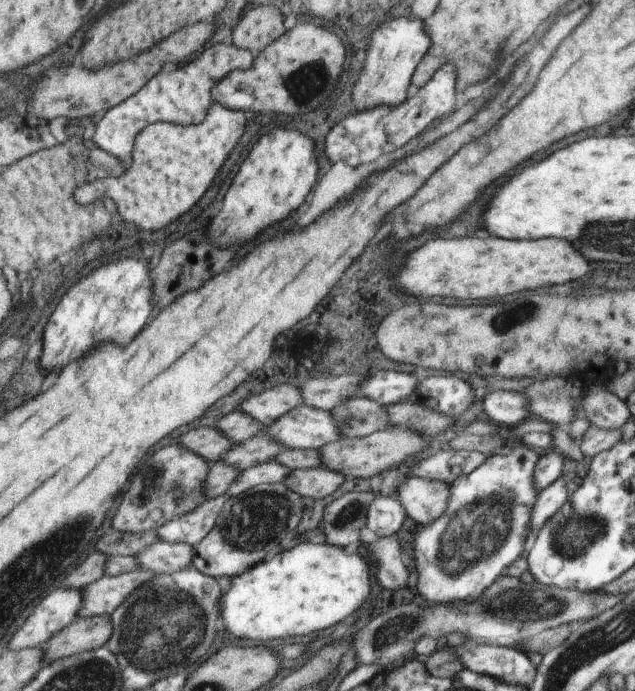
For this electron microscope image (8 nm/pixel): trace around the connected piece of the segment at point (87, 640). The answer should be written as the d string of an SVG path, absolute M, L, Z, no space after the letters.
M110 615L78 617L43 645L44 662L51 663L85 651L100 649L107 645L113 632L114 623Z

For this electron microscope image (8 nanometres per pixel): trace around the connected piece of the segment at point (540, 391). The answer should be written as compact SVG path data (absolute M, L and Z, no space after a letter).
M564 378L536 382L524 390L526 408L530 414L542 417L542 420L548 423L564 427L568 427L576 420L572 404L578 395L578 388L574 388Z

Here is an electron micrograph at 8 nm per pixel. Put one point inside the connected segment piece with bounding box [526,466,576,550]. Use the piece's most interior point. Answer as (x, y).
(551, 499)

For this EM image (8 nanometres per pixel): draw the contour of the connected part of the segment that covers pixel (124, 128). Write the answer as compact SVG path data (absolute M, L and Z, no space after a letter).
M214 44L208 50L200 54L194 62L188 62L188 66L174 67L166 70L164 74L158 74L143 86L140 92L122 101L119 105L110 108L102 119L96 124L96 132L92 136L92 142L119 158L123 164L129 166L132 162L132 150L134 140L140 134L142 128L156 122L176 122L176 124L200 124L207 118L211 109L211 91L215 89L222 78L232 70L248 70L255 58L244 48L222 44Z

